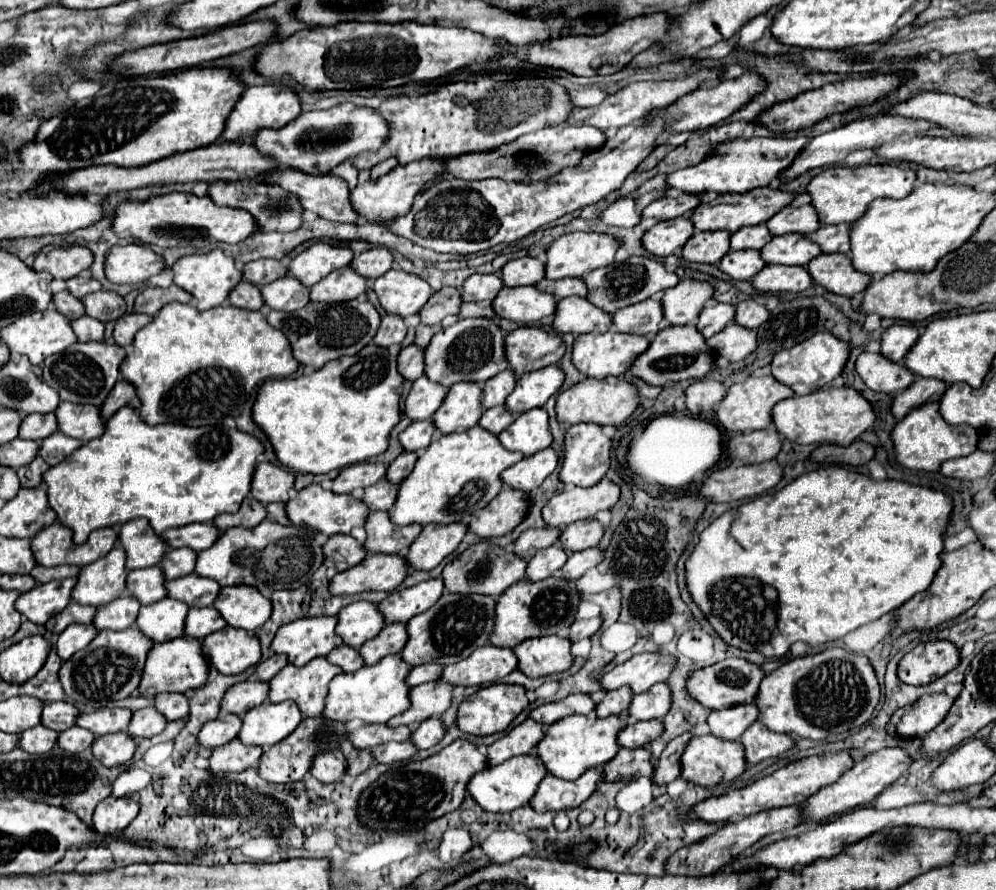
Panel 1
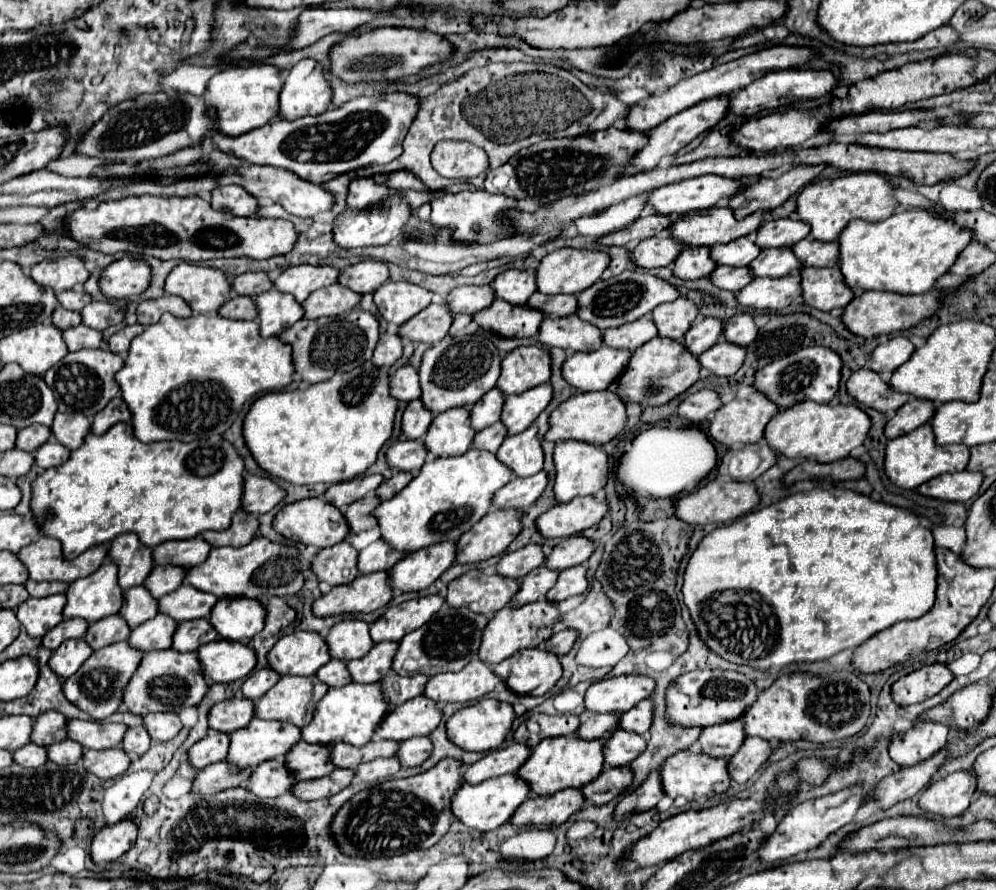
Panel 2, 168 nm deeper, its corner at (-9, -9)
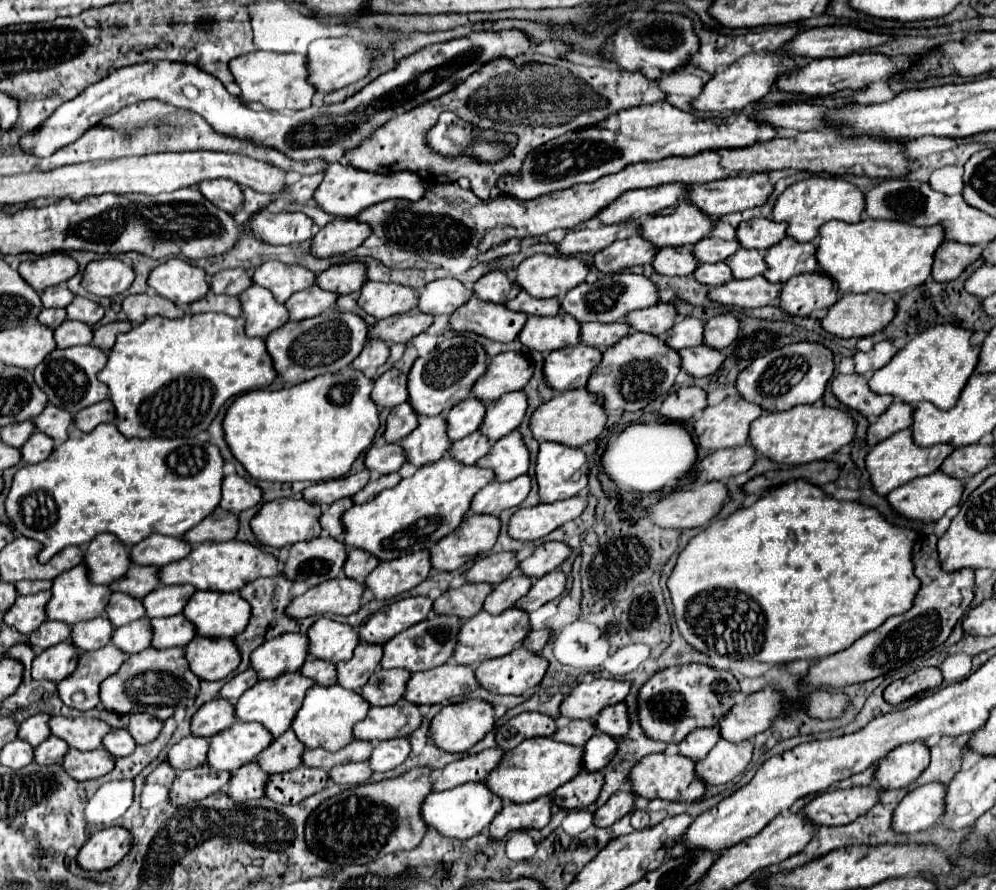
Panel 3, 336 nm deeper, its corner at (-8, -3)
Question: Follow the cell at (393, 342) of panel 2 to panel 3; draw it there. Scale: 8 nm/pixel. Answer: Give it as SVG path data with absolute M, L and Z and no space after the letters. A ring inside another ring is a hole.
M371 338L371 340L365 344L363 352L353 360L351 366L357 368L357 370L367 370L367 368L371 368L371 366L379 368L379 366L383 366L383 364L387 362L389 354L391 354L391 346L389 346L385 340L381 340L381 338Z

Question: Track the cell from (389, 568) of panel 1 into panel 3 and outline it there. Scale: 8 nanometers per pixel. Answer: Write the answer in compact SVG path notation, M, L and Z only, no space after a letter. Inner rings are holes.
M341 576L335 580L327 580L325 584L313 586L303 596L297 596L293 604L289 604L289 616L307 618L321 614L353 614L361 610L361 598L365 592L365 584Z

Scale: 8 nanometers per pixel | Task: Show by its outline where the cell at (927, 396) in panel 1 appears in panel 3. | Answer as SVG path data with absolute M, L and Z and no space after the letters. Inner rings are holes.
M897 400L887 408L887 412L875 424L869 426L867 444L875 446L877 442L889 438L891 434L895 434L903 428L909 428L911 424L913 424L913 406Z

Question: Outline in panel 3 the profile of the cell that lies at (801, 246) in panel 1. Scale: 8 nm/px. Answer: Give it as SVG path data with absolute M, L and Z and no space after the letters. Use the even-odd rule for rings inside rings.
M739 248L733 256L729 256L729 260L725 260L725 264L731 268L733 278L739 278L739 280L759 276L767 270L765 252L747 250L747 248Z

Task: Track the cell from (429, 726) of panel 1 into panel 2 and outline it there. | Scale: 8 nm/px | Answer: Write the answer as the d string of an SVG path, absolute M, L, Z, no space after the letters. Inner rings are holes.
M422 736L422 738L410 738L406 742L400 742L400 748L398 748L398 762L402 768L414 768L414 766L420 766L432 752L432 742Z

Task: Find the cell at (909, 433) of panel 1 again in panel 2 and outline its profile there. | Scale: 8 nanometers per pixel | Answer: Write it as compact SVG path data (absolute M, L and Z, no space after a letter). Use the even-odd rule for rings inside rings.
M924 424L916 430L912 430L910 434L888 440L886 456L884 456L884 472L894 486L912 490L912 488L924 484L940 474L966 470L968 458L970 458L970 450L966 446L938 446L934 442L934 434L930 430L930 424Z

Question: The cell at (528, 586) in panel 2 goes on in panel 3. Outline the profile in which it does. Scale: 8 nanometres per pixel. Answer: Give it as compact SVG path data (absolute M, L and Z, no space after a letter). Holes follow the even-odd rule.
M513 572L507 580L495 586L495 590L485 600L485 610L491 614L501 614L503 610L511 608L519 598L523 598L529 588L533 586L535 578L523 576L521 572Z

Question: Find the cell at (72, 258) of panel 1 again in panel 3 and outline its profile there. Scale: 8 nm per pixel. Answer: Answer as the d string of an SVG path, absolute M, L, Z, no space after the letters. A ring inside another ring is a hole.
M65 252L39 256L37 260L21 262L19 274L41 294L45 288L71 280L79 272L79 264Z

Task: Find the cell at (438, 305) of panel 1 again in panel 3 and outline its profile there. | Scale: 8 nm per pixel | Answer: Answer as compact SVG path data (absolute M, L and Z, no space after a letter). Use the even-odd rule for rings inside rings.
M413 308L405 314L397 314L385 320L379 320L373 328L371 334L381 336L385 342L409 342L411 338L415 338L417 334L425 332L429 326L433 324L433 316L421 312L419 308Z

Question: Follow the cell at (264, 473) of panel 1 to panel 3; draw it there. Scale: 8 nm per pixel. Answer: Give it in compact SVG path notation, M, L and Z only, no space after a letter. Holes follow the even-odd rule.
M229 474L223 478L223 498L219 508L229 510L229 512L243 512L247 508L253 508L261 502L261 488L247 482L243 476L239 474Z

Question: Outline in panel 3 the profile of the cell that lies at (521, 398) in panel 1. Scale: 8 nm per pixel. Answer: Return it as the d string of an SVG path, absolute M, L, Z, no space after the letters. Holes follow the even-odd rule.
M523 390L509 392L501 396L501 400L495 400L491 406L487 404L487 414L479 432L485 432L485 436L489 436L491 442L497 442L523 422L525 412L527 412L527 394Z

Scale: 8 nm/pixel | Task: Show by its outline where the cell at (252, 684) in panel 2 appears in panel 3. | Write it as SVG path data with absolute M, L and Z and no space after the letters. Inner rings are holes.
M249 668L249 670L245 670L245 672L233 676L233 678L221 688L221 696L235 704L235 702L239 700L239 696L241 696L245 690L249 690L253 684L257 684L257 682L259 682L257 672L255 672L253 668Z

